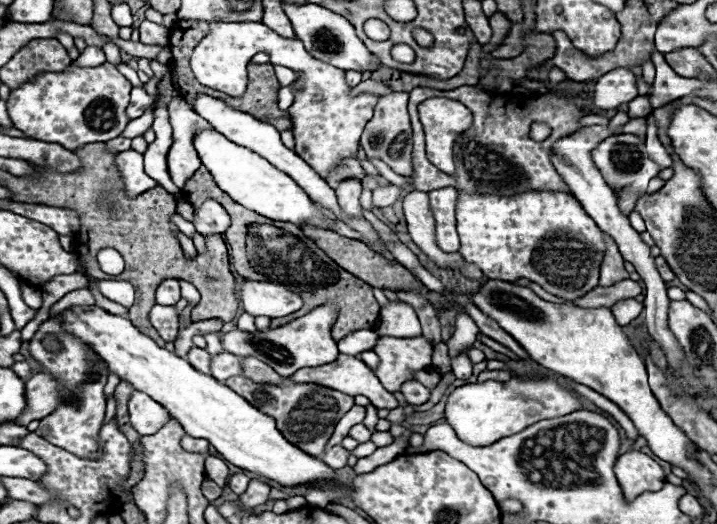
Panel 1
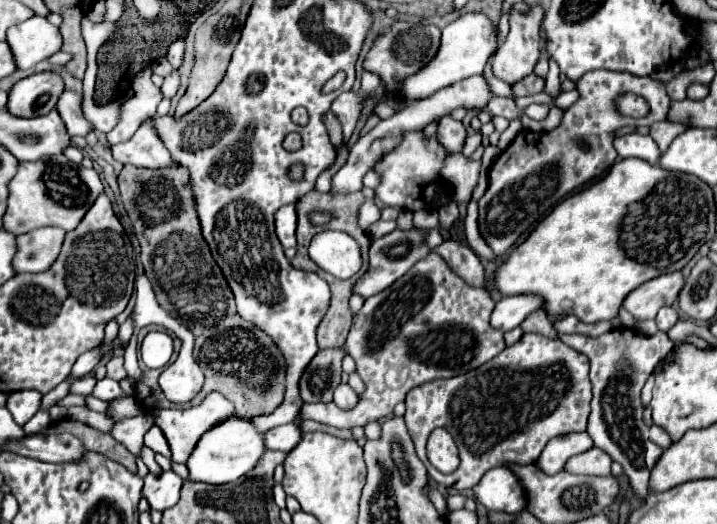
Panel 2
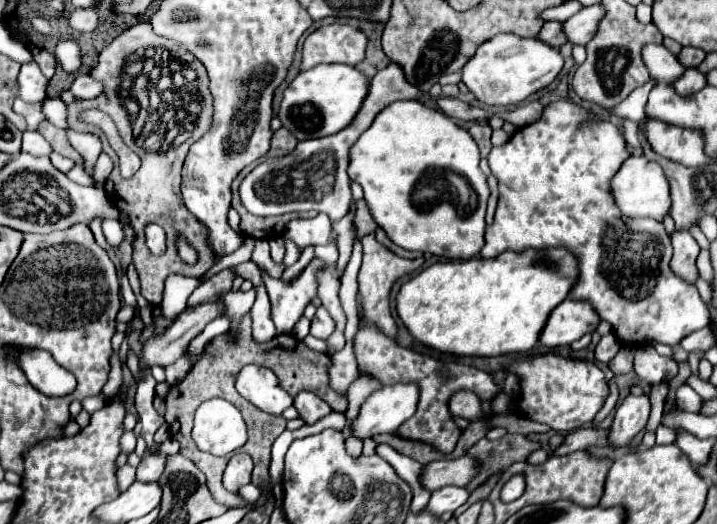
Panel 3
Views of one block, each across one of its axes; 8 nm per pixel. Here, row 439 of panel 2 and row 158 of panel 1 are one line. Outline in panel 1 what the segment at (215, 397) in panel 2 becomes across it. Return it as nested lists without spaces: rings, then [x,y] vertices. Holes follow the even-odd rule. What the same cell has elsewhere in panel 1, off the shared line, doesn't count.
[[[176,96],[168,104],[170,112],[170,124],[174,128],[174,142],[168,150],[166,162],[168,162],[168,172],[172,182],[182,188],[186,180],[202,166],[196,150],[194,150],[194,136],[196,130],[214,130],[210,122],[200,118],[182,96]]]

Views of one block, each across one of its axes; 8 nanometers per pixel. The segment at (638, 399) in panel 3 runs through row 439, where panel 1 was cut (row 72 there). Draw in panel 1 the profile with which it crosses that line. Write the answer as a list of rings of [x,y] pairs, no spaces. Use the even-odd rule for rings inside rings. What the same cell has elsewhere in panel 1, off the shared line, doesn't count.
[[[616,68],[602,78],[596,80],[592,102],[602,110],[618,108],[620,104],[628,104],[638,96],[636,76],[630,68]]]

